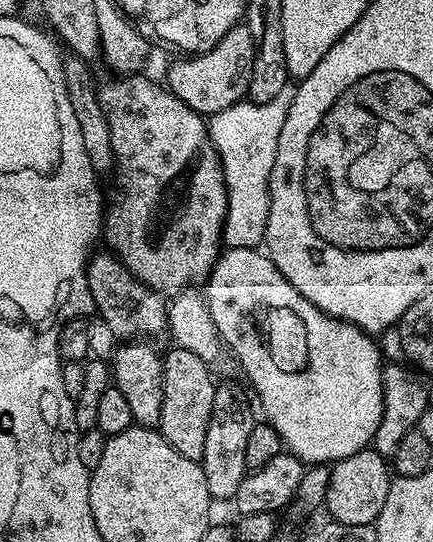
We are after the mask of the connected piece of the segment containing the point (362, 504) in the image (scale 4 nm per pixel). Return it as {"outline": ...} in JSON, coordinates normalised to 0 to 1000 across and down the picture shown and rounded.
{"outline":[[[868,828],[829,830],[818,841],[799,841],[762,865],[762,893],[753,900],[746,939],[758,941],[758,956],[801,970],[859,970],[868,954],[882,945],[882,930],[891,930],[891,908],[901,900],[901,860],[891,845]]]}

